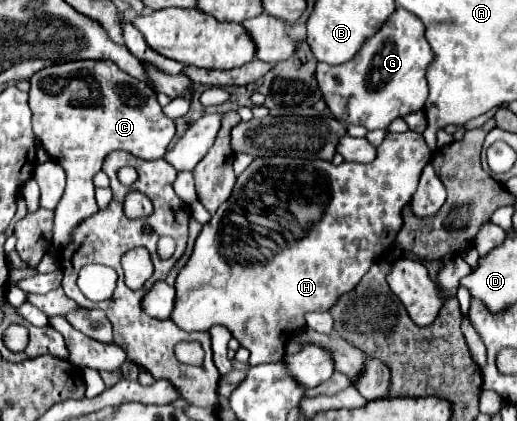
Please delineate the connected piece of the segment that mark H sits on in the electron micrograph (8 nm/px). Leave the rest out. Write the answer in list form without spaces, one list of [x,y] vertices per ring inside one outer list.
[[[408,130],[407,133],[387,133],[385,141],[377,147],[377,157],[367,163],[367,165],[359,165],[359,163],[341,163],[341,165],[333,165],[329,161],[321,161],[321,159],[291,159],[291,157],[257,157],[245,171],[243,175],[237,179],[235,189],[231,193],[231,199],[227,199],[217,213],[211,217],[209,223],[203,225],[193,253],[187,261],[187,265],[179,271],[177,279],[175,279],[175,289],[177,289],[177,301],[171,313],[171,319],[175,325],[179,325],[183,331],[191,333],[191,331],[207,331],[213,325],[225,325],[229,327],[229,331],[233,333],[233,337],[241,343],[241,347],[249,349],[251,357],[249,357],[249,365],[259,365],[259,363],[279,363],[281,361],[281,351],[283,351],[283,343],[289,339],[289,335],[293,335],[297,329],[305,327],[305,313],[309,311],[327,311],[333,307],[333,303],[347,293],[349,289],[353,289],[361,277],[369,271],[369,267],[385,253],[391,249],[391,245],[395,243],[395,235],[403,225],[403,217],[401,211],[403,207],[411,201],[411,195],[417,189],[419,183],[419,175],[421,169],[425,167],[425,163],[431,159],[431,149],[427,147],[425,139],[421,133]]]

